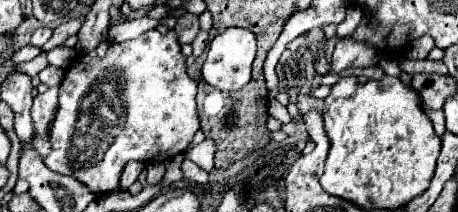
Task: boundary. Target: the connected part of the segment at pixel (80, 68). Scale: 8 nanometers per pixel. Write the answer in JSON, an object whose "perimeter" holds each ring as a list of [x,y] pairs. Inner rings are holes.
{"perimeter":[[[146,31],[140,37],[124,43],[114,41],[102,41],[94,51],[86,55],[78,55],[68,73],[64,75],[64,81],[60,85],[60,107],[52,125],[52,151],[44,159],[46,167],[60,173],[60,175],[72,175],[84,185],[88,185],[92,191],[110,193],[118,189],[118,179],[124,163],[128,161],[144,161],[144,163],[164,163],[176,155],[180,155],[194,139],[196,131],[200,129],[200,119],[196,111],[196,85],[197,80],[190,79],[186,73],[186,57],[180,53],[180,43],[176,37],[176,31],[168,31],[166,35],[160,35],[158,31]],[[120,69],[120,83],[122,83],[122,101],[126,105],[126,111],[122,117],[98,117],[92,119],[92,123],[80,123],[80,101],[82,97],[102,79],[110,77],[112,71]]]}

